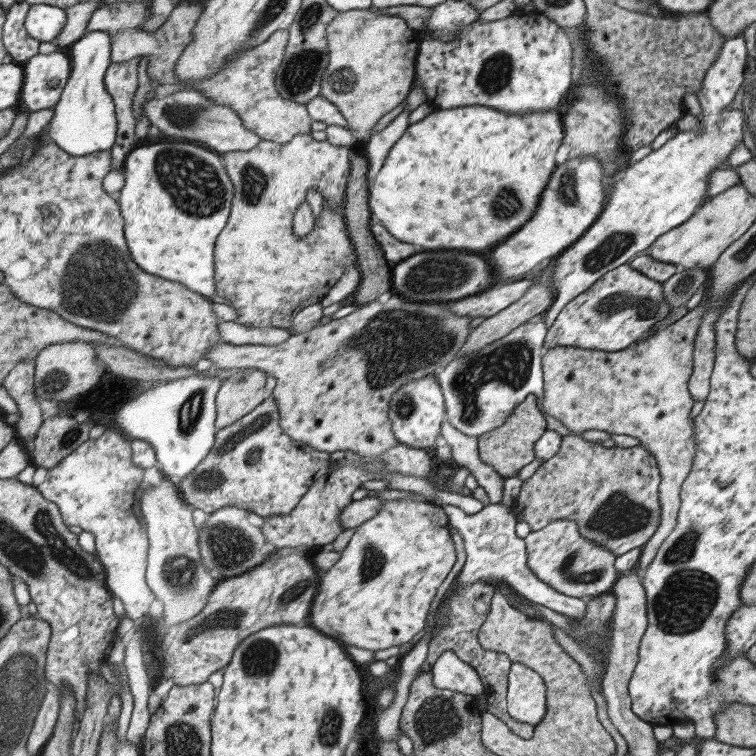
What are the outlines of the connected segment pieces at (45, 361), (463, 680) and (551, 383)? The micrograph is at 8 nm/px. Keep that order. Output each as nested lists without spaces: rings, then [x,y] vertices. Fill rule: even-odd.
[[[66,342],[50,344],[36,356],[34,386],[39,400],[61,401],[85,394],[100,382],[106,369],[101,368],[96,358],[93,343]]]
[[[444,651],[432,665],[432,684],[442,690],[453,690],[477,698],[485,689],[476,669],[456,656],[455,652]]]
[[[698,306],[665,329],[660,329],[630,348],[618,352],[605,352],[582,349],[570,346],[558,346],[545,351],[543,356],[543,409],[546,414],[563,424],[568,431],[581,434],[589,430],[600,430],[611,434],[626,434],[638,438],[639,445],[645,448],[657,460],[659,475],[659,503],[661,508],[660,524],[656,532],[643,547],[636,569],[639,579],[643,581],[646,567],[656,558],[659,546],[671,534],[677,523],[677,514],[681,505],[680,491],[682,483],[689,475],[692,459],[695,455],[693,441],[696,420],[690,418],[690,410],[694,406],[693,396],[689,391],[689,380],[693,373],[694,343],[702,315],[706,313],[704,306]]]

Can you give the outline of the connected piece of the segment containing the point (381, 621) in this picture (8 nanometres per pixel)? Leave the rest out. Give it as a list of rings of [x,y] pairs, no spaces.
[[[408,498],[384,501],[379,513],[355,528],[338,562],[328,571],[318,572],[320,586],[311,603],[311,626],[350,646],[374,652],[412,640],[426,626],[436,591],[456,564],[457,552],[450,533],[447,514],[438,504]]]

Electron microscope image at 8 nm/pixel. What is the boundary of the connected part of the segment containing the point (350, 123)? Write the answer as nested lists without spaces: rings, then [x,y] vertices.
[[[374,9],[348,10],[332,20],[327,28],[329,63],[321,81],[321,94],[338,106],[347,120],[346,127],[356,139],[357,146],[371,138],[369,131],[388,112],[406,99],[414,82],[415,62],[421,43],[421,34],[408,26],[399,16],[379,14]]]

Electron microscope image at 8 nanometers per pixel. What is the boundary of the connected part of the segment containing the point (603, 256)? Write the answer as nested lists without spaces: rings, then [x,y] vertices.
[[[742,34],[725,40],[716,62],[707,70],[701,89],[696,94],[702,107],[702,113],[696,116],[702,131],[678,131],[662,147],[653,150],[634,165],[625,166],[621,179],[613,184],[610,198],[596,222],[571,247],[554,258],[556,264],[551,272],[551,282],[556,298],[554,304],[544,313],[548,329],[568,302],[588,291],[601,276],[613,268],[628,262],[638,252],[646,251],[659,236],[688,220],[696,212],[696,208],[709,199],[706,192],[710,174],[726,164],[734,147],[744,138],[744,112],[742,108],[734,109],[729,106],[734,102],[734,96],[742,85],[746,57],[746,41]]]

